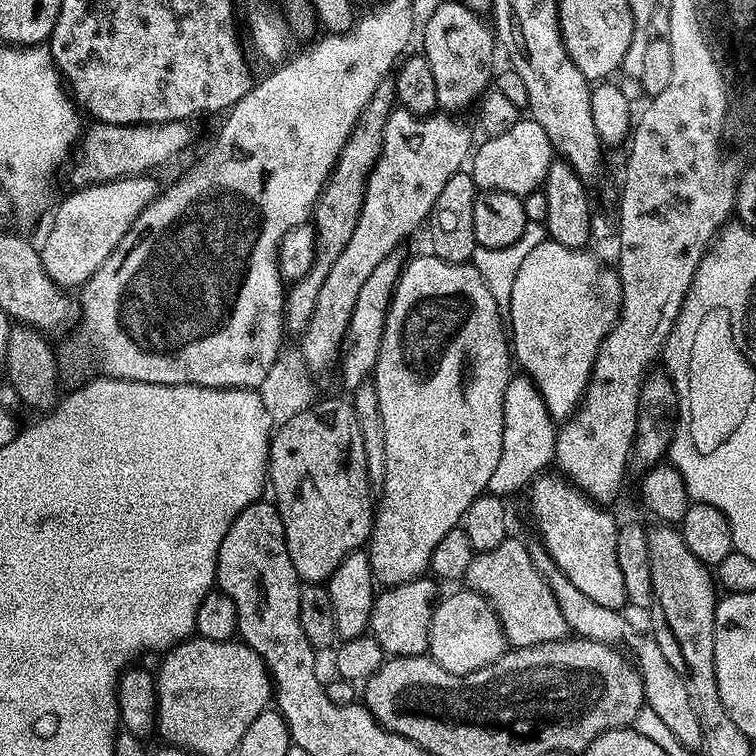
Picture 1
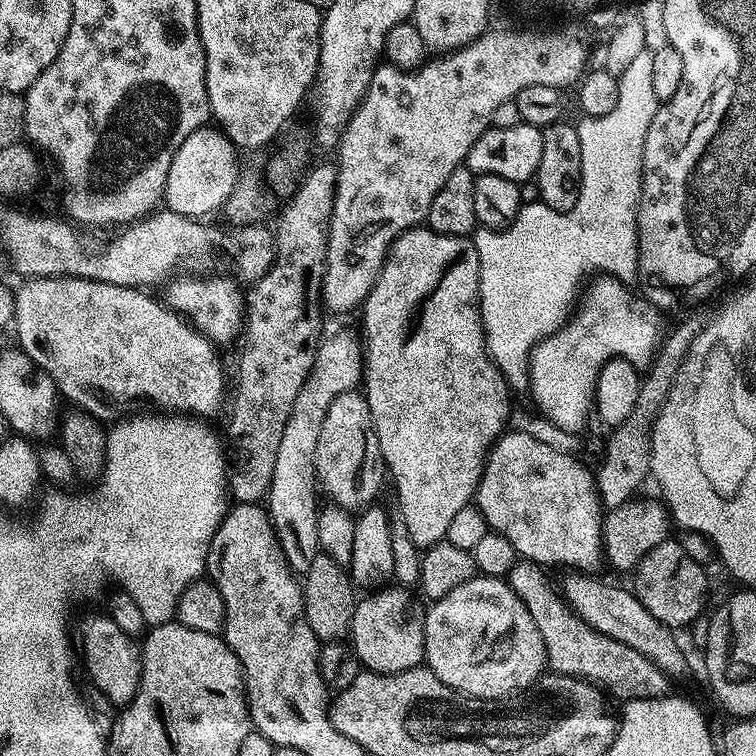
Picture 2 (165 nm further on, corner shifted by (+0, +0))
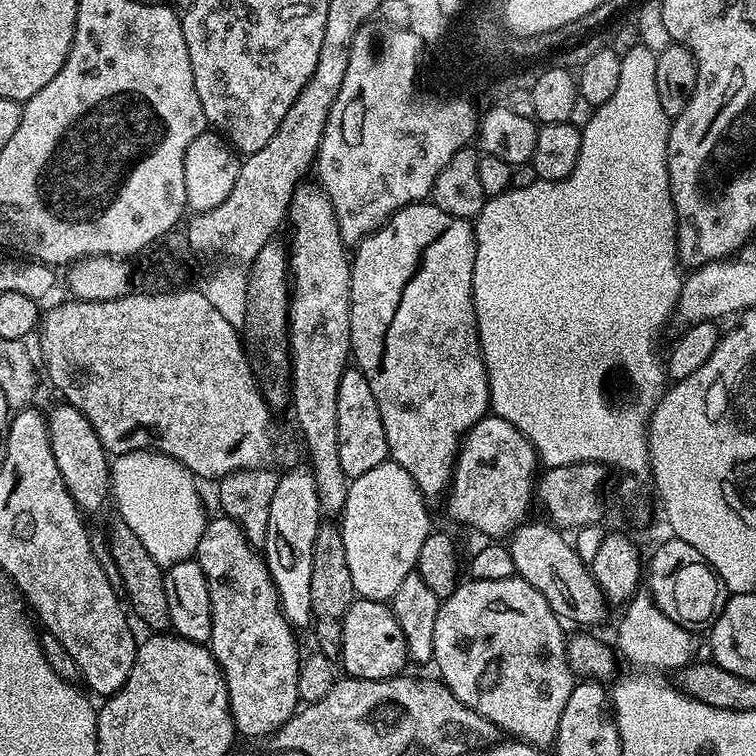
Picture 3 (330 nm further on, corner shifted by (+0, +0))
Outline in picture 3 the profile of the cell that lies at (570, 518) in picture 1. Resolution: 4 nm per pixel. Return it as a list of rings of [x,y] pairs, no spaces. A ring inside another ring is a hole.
[[[495,414],[483,416],[470,431],[463,433],[460,441],[450,491],[446,496],[449,514],[458,523],[469,524],[474,531],[481,532],[484,538],[507,537],[513,528],[520,527],[529,519],[528,503],[532,504],[534,500],[534,473],[537,468],[538,457],[532,449],[532,443],[514,425]]]

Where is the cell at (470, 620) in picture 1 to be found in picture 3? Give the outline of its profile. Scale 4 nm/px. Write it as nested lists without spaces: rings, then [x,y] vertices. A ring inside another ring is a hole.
[[[514,575],[510,578],[498,578],[498,582],[465,579],[457,584],[455,590],[450,595],[443,597],[439,603],[440,609],[437,610],[437,617],[434,621],[432,656],[434,667],[436,666],[437,670],[440,671],[439,679],[452,691],[454,698],[458,698],[458,702],[462,702],[470,710],[482,714],[482,718],[497,724],[501,733],[508,735],[509,732],[512,735],[510,737],[533,746],[551,745],[556,738],[562,710],[566,710],[566,702],[572,693],[574,673],[568,664],[568,645],[566,635],[564,636],[565,625],[560,617],[554,614],[554,610],[550,610],[546,598],[542,598],[542,594],[538,594],[538,590],[534,590],[534,586],[530,586],[530,582],[526,582],[521,576]]]

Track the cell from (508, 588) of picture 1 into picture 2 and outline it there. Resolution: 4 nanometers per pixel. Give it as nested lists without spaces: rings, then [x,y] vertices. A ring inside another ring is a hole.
[[[521,559],[508,571],[506,583],[530,610],[534,626],[542,634],[546,664],[553,673],[562,676],[578,676],[599,686],[605,693],[614,695],[620,702],[656,702],[670,687],[668,677],[658,670],[638,650],[630,650],[622,642],[601,632],[595,632],[579,614],[568,607],[568,601],[548,581],[543,567],[530,560]],[[613,692],[613,693],[612,693]]]

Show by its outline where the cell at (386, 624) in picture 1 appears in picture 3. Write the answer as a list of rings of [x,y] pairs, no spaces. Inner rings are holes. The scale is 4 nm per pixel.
[[[357,598],[346,610],[340,626],[338,664],[345,677],[354,680],[389,680],[391,676],[401,675],[405,671],[404,664],[409,663],[406,640],[398,619],[387,603]]]

